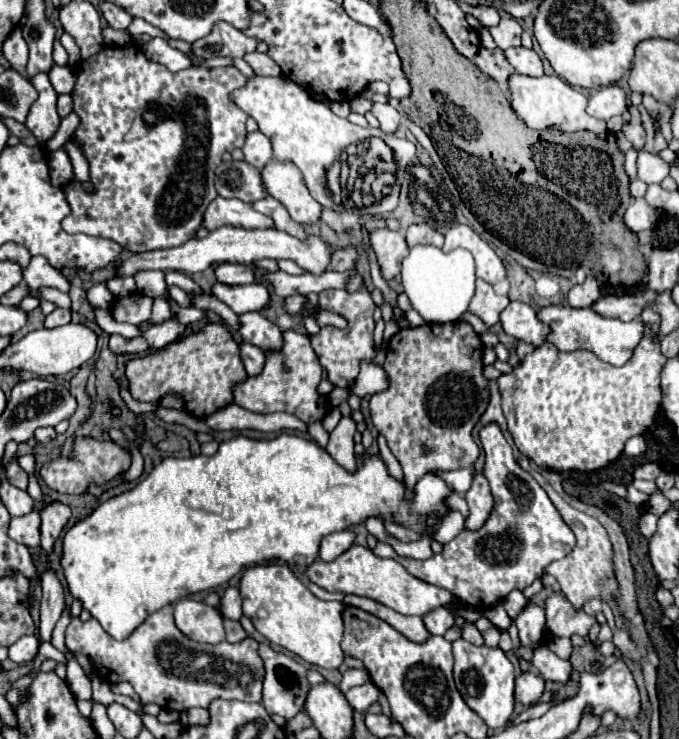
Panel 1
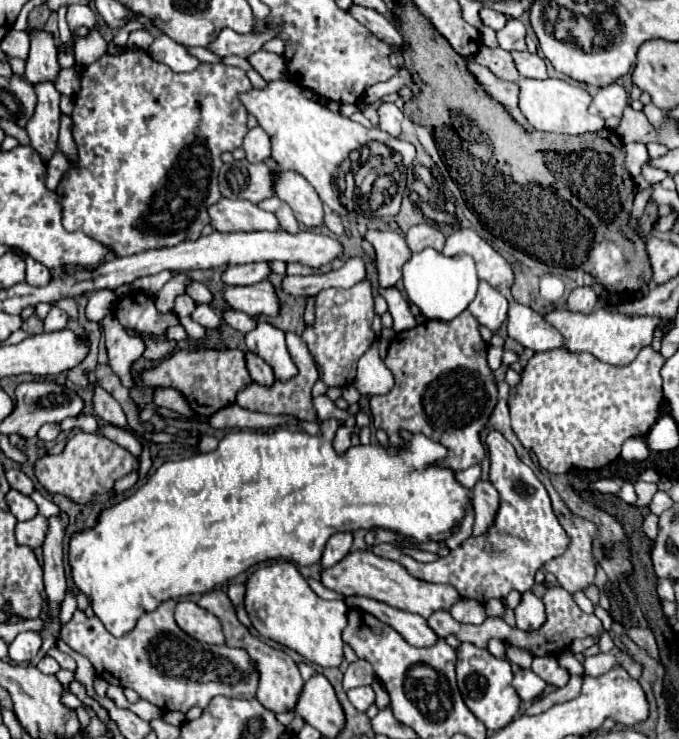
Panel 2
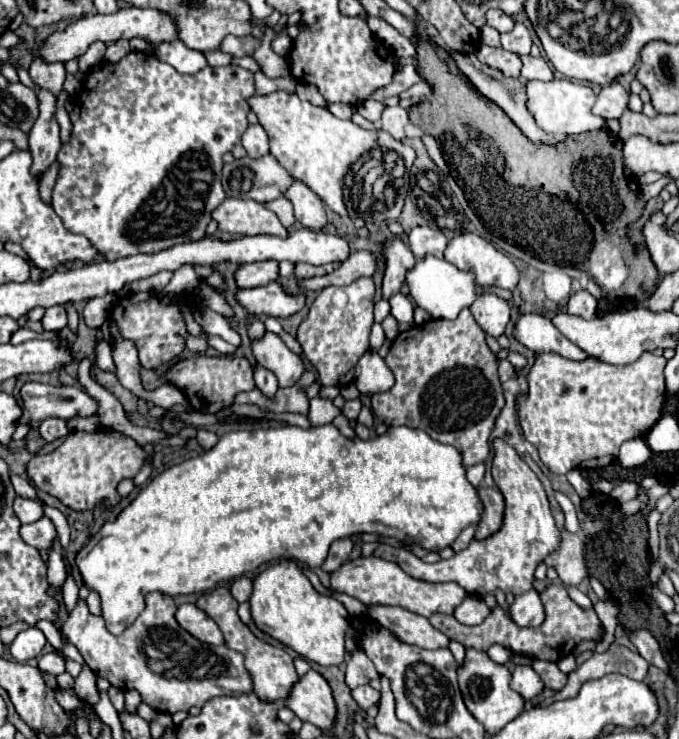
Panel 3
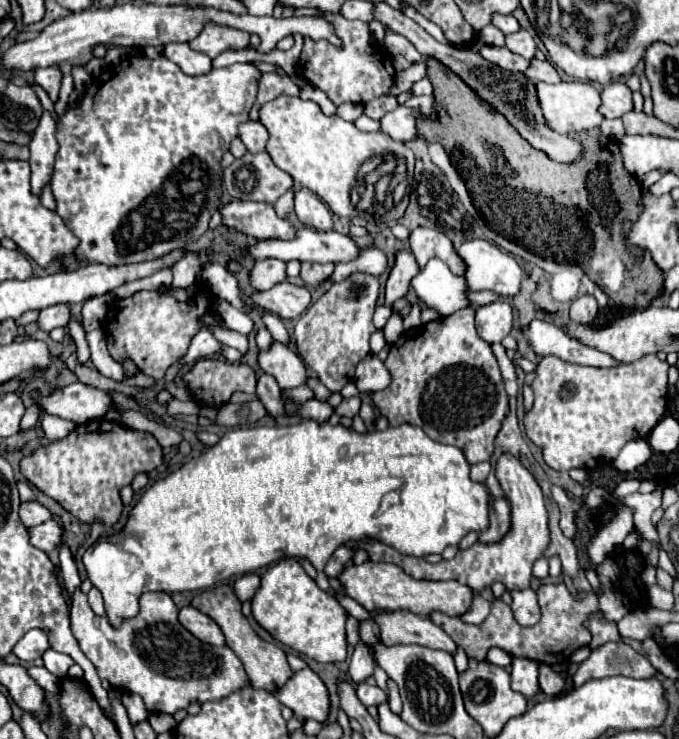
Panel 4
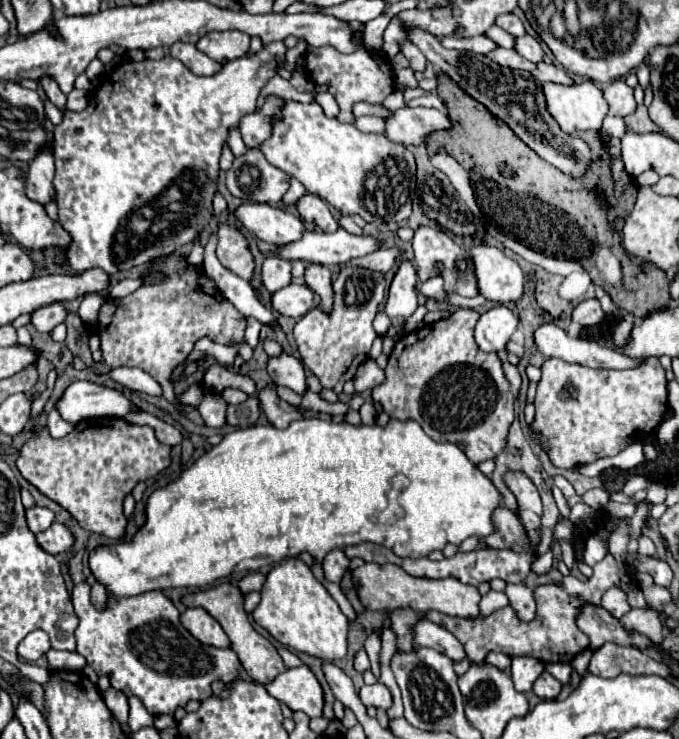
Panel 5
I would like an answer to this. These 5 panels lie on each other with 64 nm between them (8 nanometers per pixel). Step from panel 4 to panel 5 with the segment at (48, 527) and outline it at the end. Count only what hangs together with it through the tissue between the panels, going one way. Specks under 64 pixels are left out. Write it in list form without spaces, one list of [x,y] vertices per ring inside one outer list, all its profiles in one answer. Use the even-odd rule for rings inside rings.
[[[54,522],[52,528],[36,534],[36,542],[42,546],[42,550],[46,550],[50,554],[62,554],[74,544],[74,536],[70,534],[70,530],[66,526]]]

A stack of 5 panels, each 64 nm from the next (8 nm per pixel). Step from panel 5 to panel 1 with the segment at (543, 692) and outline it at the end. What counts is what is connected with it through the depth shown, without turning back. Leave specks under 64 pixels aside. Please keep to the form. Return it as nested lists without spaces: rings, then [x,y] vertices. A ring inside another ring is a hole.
[[[540,646],[534,650],[532,656],[532,664],[540,670],[540,674],[544,676],[544,680],[552,680],[552,682],[562,682],[566,684],[572,672],[572,664],[570,660],[558,658],[554,652],[550,652],[546,646]]]

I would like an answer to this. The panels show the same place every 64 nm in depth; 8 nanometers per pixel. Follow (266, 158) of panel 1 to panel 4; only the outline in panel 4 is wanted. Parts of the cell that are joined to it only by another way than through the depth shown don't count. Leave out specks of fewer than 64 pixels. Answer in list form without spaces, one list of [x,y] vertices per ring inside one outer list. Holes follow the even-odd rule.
[[[244,122],[240,126],[240,140],[248,148],[248,152],[266,152],[266,142],[268,142],[268,132],[260,122]]]

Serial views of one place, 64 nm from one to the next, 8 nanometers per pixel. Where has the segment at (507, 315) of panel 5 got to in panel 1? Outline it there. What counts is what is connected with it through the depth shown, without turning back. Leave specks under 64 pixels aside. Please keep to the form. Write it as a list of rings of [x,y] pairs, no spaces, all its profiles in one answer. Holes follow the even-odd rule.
[[[476,280],[476,294],[470,302],[470,312],[482,318],[486,326],[492,326],[498,322],[500,312],[508,306],[510,299],[508,292],[510,285],[488,284],[484,280]]]

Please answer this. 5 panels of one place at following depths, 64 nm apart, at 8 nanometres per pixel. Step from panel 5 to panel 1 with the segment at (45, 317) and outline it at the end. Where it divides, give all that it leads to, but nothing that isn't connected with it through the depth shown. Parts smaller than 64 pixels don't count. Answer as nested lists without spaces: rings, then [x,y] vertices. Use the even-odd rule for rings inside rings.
[[[56,308],[52,314],[46,316],[46,328],[58,328],[70,322],[70,310],[64,308]]]

